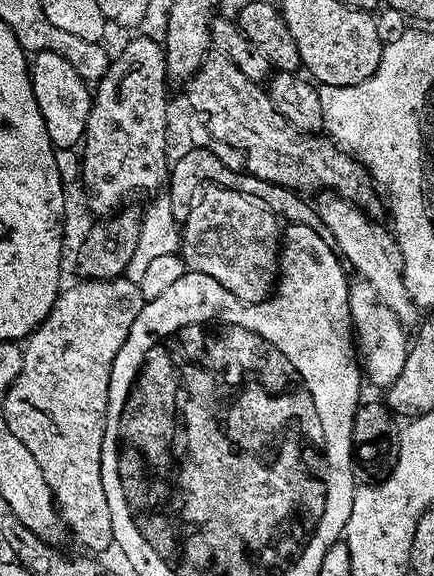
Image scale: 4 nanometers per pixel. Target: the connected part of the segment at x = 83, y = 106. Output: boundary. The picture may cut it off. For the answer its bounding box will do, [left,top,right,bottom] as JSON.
[30,50,93,151]

